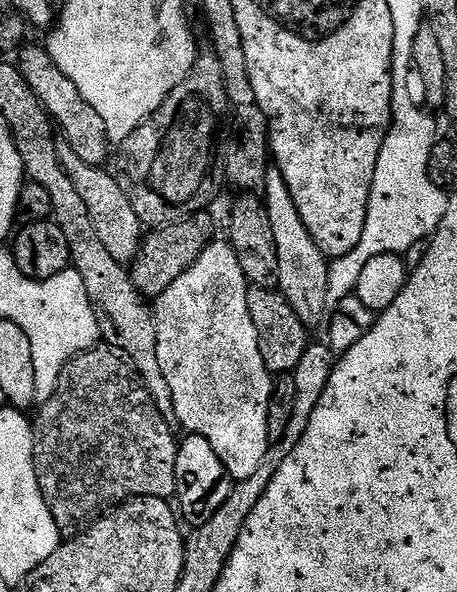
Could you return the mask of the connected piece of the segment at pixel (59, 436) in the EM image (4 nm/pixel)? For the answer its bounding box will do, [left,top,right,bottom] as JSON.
[32,346,178,534]

